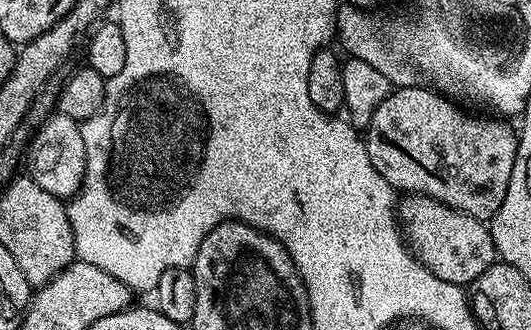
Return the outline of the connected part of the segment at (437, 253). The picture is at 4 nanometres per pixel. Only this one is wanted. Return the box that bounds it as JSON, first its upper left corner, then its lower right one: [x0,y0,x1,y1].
[398,195,497,286]

